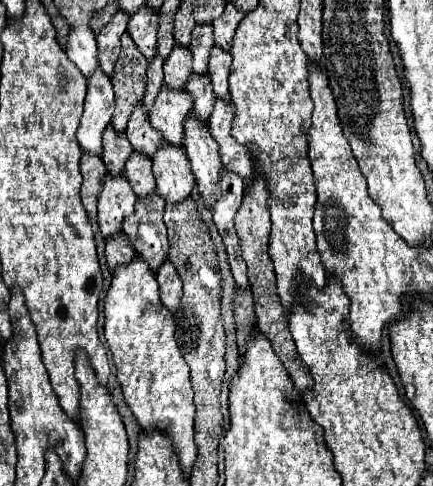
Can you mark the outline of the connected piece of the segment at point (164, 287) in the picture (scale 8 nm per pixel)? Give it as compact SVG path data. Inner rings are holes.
M165 260L159 266L157 282L159 282L159 288L161 288L161 302L171 312L177 312L177 308L181 304L181 278L179 278L175 266L169 260Z

